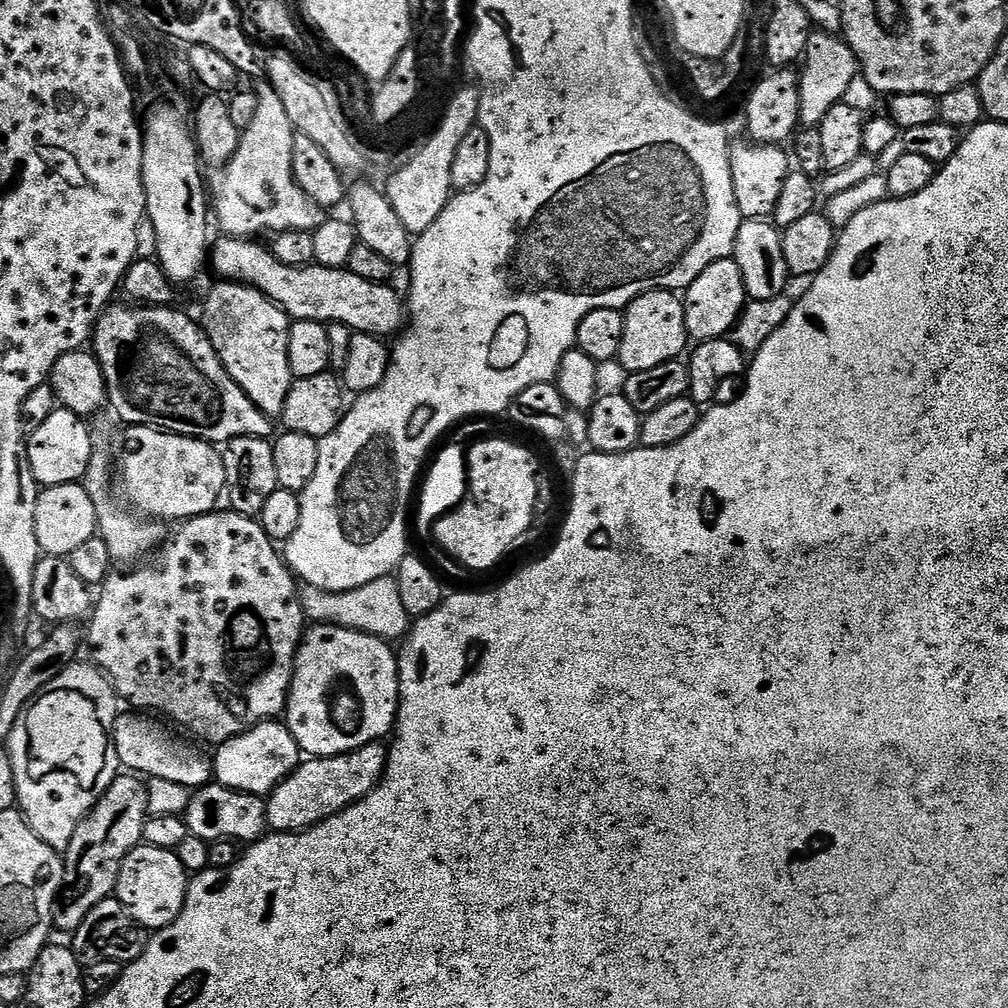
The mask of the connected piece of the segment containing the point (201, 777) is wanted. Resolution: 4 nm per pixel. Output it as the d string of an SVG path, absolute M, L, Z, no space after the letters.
M132 714L136 716L116 717L116 731L112 733L112 741L116 744L121 765L129 773L139 774L144 778L157 780L166 778L166 782L178 782L190 790L204 787L214 780L214 764L195 748L195 743L187 744L179 740L167 723L148 714Z

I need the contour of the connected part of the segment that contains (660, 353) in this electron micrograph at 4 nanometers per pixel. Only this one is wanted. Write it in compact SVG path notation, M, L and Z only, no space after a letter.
M675 291L643 292L623 309L623 313L626 334L622 334L622 350L618 357L618 364L625 368L625 373L650 370L654 366L662 366L662 362L679 360L685 355L690 337L686 326L684 301Z

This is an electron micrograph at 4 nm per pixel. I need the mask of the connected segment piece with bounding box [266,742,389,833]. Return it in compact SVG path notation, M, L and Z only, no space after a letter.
M384 742L367 744L353 752L346 752L342 756L322 756L308 758L296 765L291 772L275 788L268 793L266 803L268 806L268 827L273 833L278 832L305 832L307 828L313 828L316 824L328 820L334 814L346 810L351 804L356 804L366 794L370 794L384 779L384 771L388 769L389 745Z

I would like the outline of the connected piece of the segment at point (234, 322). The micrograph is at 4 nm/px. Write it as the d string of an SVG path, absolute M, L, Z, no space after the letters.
M216 282L204 300L202 327L225 370L269 418L283 417L293 374L288 357L290 317L256 288L239 282Z

